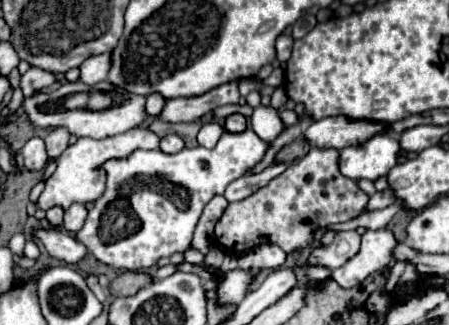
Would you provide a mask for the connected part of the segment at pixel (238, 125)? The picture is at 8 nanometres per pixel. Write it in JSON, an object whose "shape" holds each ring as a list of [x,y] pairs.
{"shape":[[[235,113],[235,115],[229,115],[225,119],[225,131],[229,131],[229,133],[241,133],[245,129],[247,129],[247,119],[243,115]]]}

